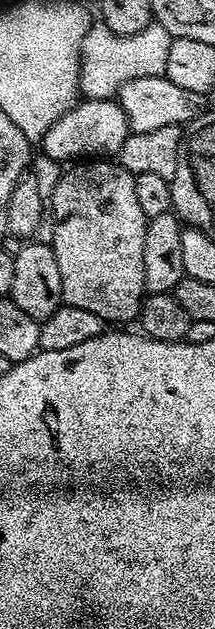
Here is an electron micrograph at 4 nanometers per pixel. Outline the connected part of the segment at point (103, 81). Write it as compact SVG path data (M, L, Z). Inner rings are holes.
M101 20L93 21L81 38L79 93L90 100L113 99L120 85L132 78L162 76L166 73L173 36L162 24L151 22L130 35L117 35Z

